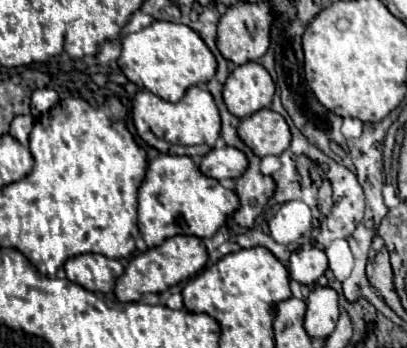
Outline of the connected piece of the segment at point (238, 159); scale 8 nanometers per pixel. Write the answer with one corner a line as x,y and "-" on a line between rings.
229,146
213,148
199,162
201,174
205,174
209,178
215,178
215,180
237,178
245,172
245,168
247,168
245,154
241,150
229,148

